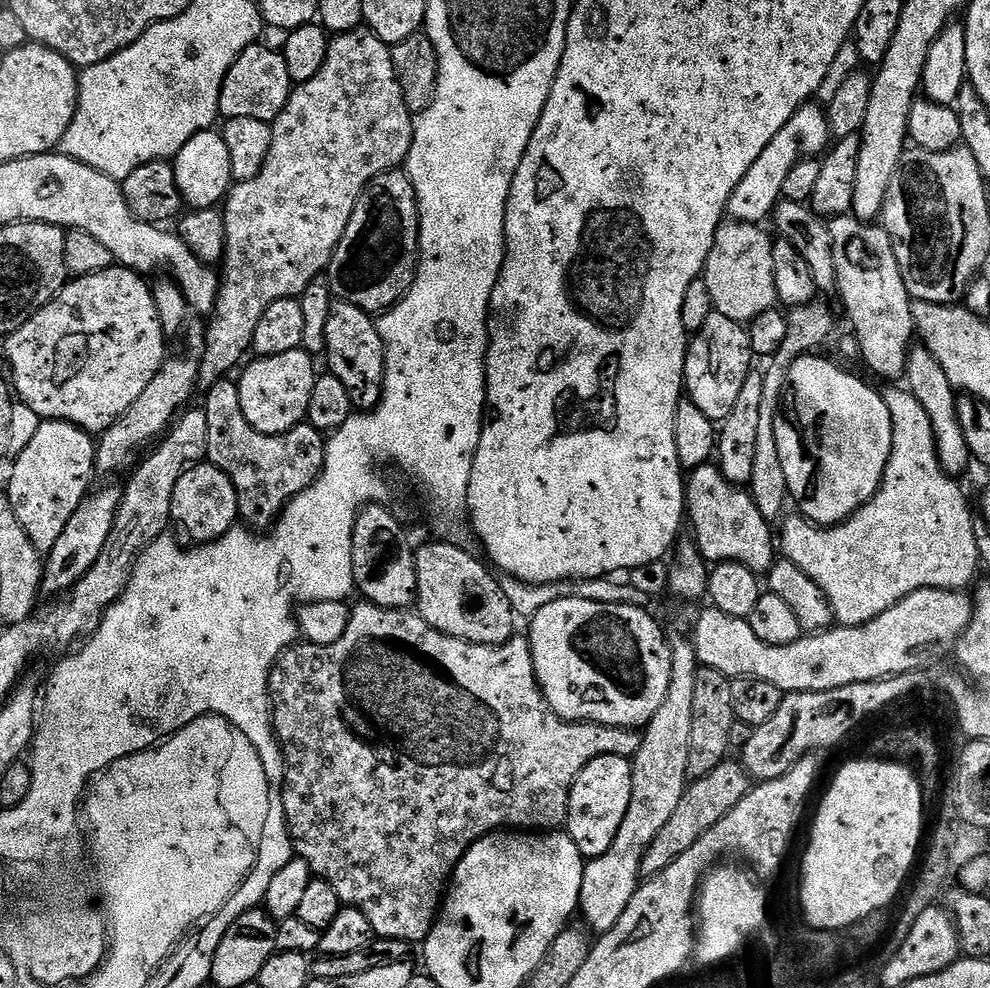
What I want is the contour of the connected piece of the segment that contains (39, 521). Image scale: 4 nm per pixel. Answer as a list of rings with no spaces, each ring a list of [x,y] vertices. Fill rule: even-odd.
[[[44,420],[37,423],[30,446],[15,453],[6,485],[10,506],[14,506],[14,514],[18,514],[22,530],[26,530],[26,538],[30,538],[42,554],[47,554],[54,542],[58,542],[62,530],[66,530],[66,522],[74,518],[80,503],[93,491],[96,446],[93,433],[84,432],[65,420]]]

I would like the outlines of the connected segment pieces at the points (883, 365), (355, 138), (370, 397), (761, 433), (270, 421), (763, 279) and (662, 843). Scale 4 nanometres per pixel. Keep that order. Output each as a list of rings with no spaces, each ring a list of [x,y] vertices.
[[[851,214],[831,217],[827,226],[834,250],[836,292],[852,323],[860,356],[874,375],[884,380],[901,379],[914,344],[916,323],[912,317],[913,299],[906,290],[906,282],[902,282],[890,234],[879,223],[865,222]]]
[[[357,30],[354,32],[342,32],[333,35],[328,42],[326,50],[326,62],[322,62],[322,70],[310,78],[310,82],[295,85],[292,95],[289,96],[282,114],[278,114],[276,120],[271,121],[272,141],[270,142],[270,154],[266,154],[266,162],[262,170],[249,180],[241,180],[233,183],[231,191],[222,204],[224,221],[226,222],[226,250],[222,261],[222,271],[220,277],[220,295],[216,298],[216,311],[211,315],[212,325],[209,323],[204,337],[204,357],[200,363],[200,384],[207,386],[225,379],[229,375],[231,368],[241,367],[244,355],[249,355],[254,338],[254,330],[258,330],[258,324],[262,322],[262,316],[274,302],[282,298],[299,298],[314,282],[314,278],[321,275],[332,261],[334,250],[346,234],[346,226],[354,214],[354,206],[358,198],[366,190],[366,186],[378,174],[399,169],[407,161],[412,145],[412,129],[414,127],[414,113],[406,106],[406,98],[402,98],[402,86],[398,82],[398,74],[394,70],[394,58],[392,48],[383,44],[376,35],[370,30]]]
[[[350,302],[333,303],[330,322],[326,322],[324,352],[328,356],[327,371],[346,386],[353,409],[360,412],[376,409],[384,393],[384,343],[377,321],[369,313],[358,310],[358,306],[350,306]]]
[[[820,303],[803,304],[787,313],[786,342],[782,342],[780,349],[767,361],[768,369],[763,369],[762,372],[762,407],[758,421],[758,439],[754,449],[754,470],[750,473],[750,482],[746,488],[754,506],[758,506],[758,514],[762,514],[762,518],[770,522],[779,521],[785,515],[784,503],[789,503],[790,500],[786,470],[782,470],[782,457],[778,455],[778,438],[774,434],[774,426],[784,399],[784,388],[788,385],[790,366],[794,366],[797,356],[806,356],[820,350],[832,332],[832,312]]]
[[[299,348],[289,350],[286,354],[262,356],[253,361],[253,364],[245,363],[239,373],[241,376],[238,376],[242,414],[246,414],[246,422],[250,422],[254,430],[271,436],[289,432],[290,429],[305,423],[310,394],[314,394],[318,375],[317,361],[313,356]]]
[[[721,224],[716,231],[708,261],[704,263],[702,279],[710,292],[713,309],[743,325],[756,320],[758,314],[775,308],[778,304],[774,286],[774,240],[764,230],[758,224]]]
[[[725,758],[717,768],[710,770],[710,774],[691,781],[684,789],[682,802],[678,802],[674,814],[666,821],[666,826],[662,826],[654,842],[650,842],[642,858],[641,877],[662,874],[662,870],[666,870],[670,862],[686,854],[686,850],[690,850],[690,846],[694,846],[694,842],[698,842],[702,834],[706,834],[715,824],[722,822],[722,818],[726,818],[726,814],[730,814],[730,810],[734,810],[734,806],[742,802],[742,798],[749,790],[750,777],[745,772],[743,763],[736,761],[735,764],[732,758]]]

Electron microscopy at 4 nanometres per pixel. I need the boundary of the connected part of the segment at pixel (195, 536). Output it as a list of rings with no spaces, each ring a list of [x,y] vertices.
[[[207,462],[193,464],[178,478],[178,486],[174,486],[174,498],[170,498],[170,510],[172,511],[172,524],[180,527],[186,535],[197,545],[203,546],[222,538],[227,532],[237,527],[240,520],[240,511],[238,510],[238,494],[234,490],[234,482],[218,470],[218,466]]]

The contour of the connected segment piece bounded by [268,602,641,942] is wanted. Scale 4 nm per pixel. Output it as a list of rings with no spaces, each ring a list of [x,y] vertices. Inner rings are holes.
[[[360,602],[360,605],[355,605],[352,608],[350,626],[346,626],[346,634],[342,634],[342,638],[338,638],[338,642],[334,642],[330,646],[318,646],[317,644],[300,642],[282,652],[276,660],[272,672],[268,675],[268,694],[272,702],[270,715],[272,718],[272,731],[276,734],[275,743],[278,745],[279,751],[284,753],[286,765],[283,787],[284,817],[288,823],[288,837],[292,840],[292,851],[299,859],[305,860],[310,866],[313,877],[330,882],[330,886],[334,886],[334,894],[338,894],[341,905],[362,910],[362,914],[366,914],[370,926],[374,926],[377,937],[385,940],[407,940],[409,942],[415,942],[416,940],[416,942],[422,942],[428,937],[428,931],[432,929],[433,924],[436,922],[438,905],[441,903],[442,897],[445,895],[446,889],[452,879],[452,871],[455,870],[460,859],[466,854],[466,850],[474,842],[478,842],[483,836],[488,836],[497,830],[563,829],[568,823],[570,790],[574,786],[578,774],[582,774],[582,770],[586,770],[586,766],[590,766],[590,762],[594,762],[594,758],[599,756],[617,756],[618,758],[632,760],[640,749],[641,733],[639,731],[631,728],[619,728],[618,726],[606,726],[605,724],[585,724],[574,720],[563,721],[558,714],[554,714],[554,710],[546,702],[546,698],[536,681],[534,658],[528,645],[527,635],[517,634],[504,644],[467,644],[465,640],[450,638],[446,634],[434,630],[434,626],[430,626],[415,611],[403,608],[398,610],[379,608],[377,604],[367,602]]]

